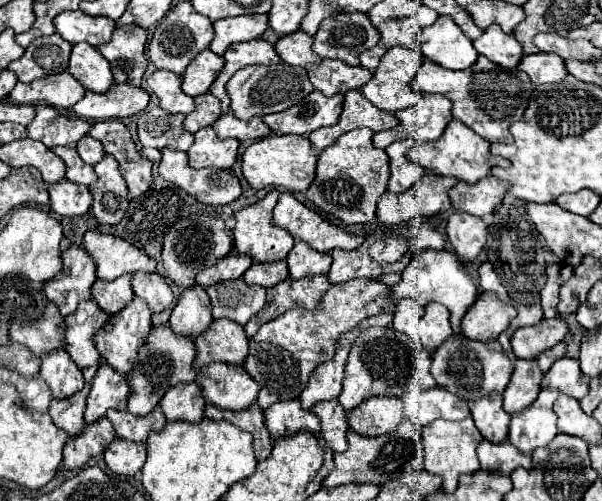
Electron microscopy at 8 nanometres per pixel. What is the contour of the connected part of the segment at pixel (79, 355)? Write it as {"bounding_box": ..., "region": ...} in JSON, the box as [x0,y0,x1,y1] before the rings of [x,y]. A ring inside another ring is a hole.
{"bounding_box":[66,300,108,368],"region":[[[94,300],[78,304],[78,310],[66,320],[66,352],[76,362],[78,368],[88,368],[100,364],[98,350],[94,346],[94,334],[106,324],[108,316],[102,312]]]}

